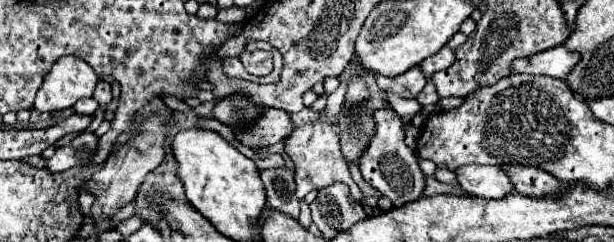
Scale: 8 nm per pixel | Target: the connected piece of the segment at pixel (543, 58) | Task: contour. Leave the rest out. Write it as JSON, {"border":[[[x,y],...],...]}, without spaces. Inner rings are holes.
{"border":[[[555,46],[547,52],[539,52],[535,56],[517,58],[511,62],[511,72],[515,74],[543,74],[565,80],[565,76],[571,72],[571,66],[579,62],[577,52],[567,52],[565,46]]]}

